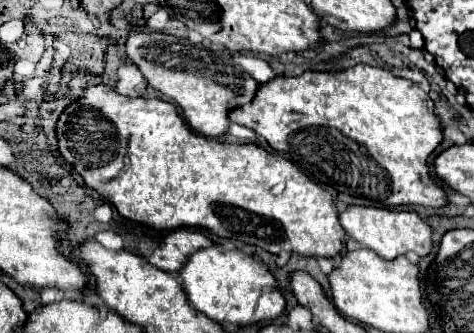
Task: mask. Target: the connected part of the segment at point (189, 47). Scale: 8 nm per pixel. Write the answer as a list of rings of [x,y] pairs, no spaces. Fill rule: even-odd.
[[[131,30],[125,42],[129,60],[141,70],[151,88],[171,98],[185,118],[185,122],[203,136],[219,138],[229,128],[227,112],[235,106],[253,100],[257,82],[233,64],[229,50],[211,50],[209,46],[193,46],[189,40],[163,34]]]

